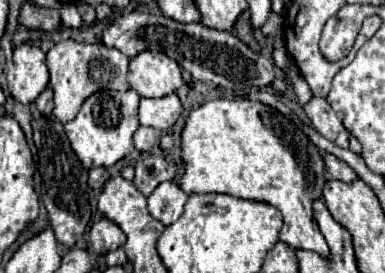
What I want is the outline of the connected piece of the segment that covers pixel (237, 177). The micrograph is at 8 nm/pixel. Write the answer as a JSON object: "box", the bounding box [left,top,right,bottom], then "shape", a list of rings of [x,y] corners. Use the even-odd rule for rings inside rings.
{"box":[179,99,329,257],"shape":[[[213,99],[203,103],[199,109],[191,111],[181,131],[181,147],[185,173],[179,185],[185,193],[227,193],[249,201],[269,203],[283,215],[283,229],[279,235],[283,243],[287,243],[295,251],[305,249],[321,257],[329,257],[329,247],[319,231],[313,211],[313,203],[317,199],[323,199],[323,189],[327,183],[325,161],[321,151],[311,143],[311,139],[303,131],[303,127],[295,123],[289,115],[283,115],[275,107],[251,99]]]}

